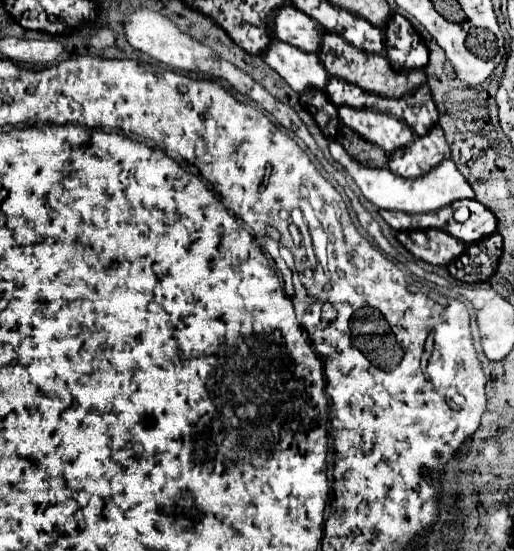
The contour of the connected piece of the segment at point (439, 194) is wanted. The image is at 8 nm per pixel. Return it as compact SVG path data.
M331 140L329 144L331 156L349 172L349 176L355 180L355 184L359 186L359 190L363 192L363 196L377 208L385 208L385 210L401 210L401 212L409 212L409 214L421 214L421 212L433 212L439 210L443 206L453 204L455 200L463 200L463 198L475 198L475 192L471 190L471 186L467 184L467 180L463 178L463 174L457 170L455 162L451 158L439 162L431 172L427 172L425 176L419 178L401 178L397 174L393 174L389 170L389 166L385 168L371 168L365 166L361 162L353 162L353 158L349 158L349 152L341 146L341 142Z

